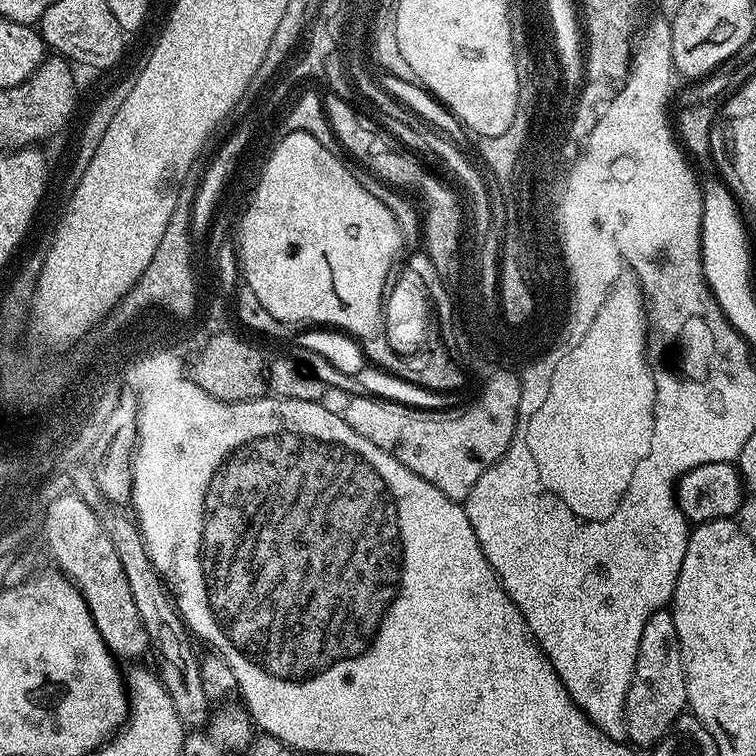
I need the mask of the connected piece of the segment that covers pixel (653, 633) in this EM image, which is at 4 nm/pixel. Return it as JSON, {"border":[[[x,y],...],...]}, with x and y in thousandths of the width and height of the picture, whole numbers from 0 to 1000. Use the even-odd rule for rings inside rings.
{"border":[[[874,807],[860,812],[860,817],[854,817],[854,828],[849,828],[849,849],[844,849],[841,885],[825,935],[829,978],[837,985],[848,984],[853,992],[861,991],[889,964],[889,956],[902,946],[909,931],[905,870],[899,866],[897,833],[888,808]]]}

